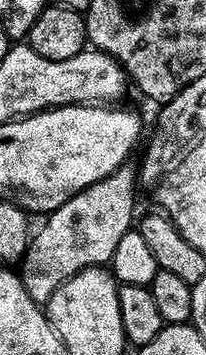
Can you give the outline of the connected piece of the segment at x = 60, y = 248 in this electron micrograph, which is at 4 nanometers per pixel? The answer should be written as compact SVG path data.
M126 164L124 166L120 166L114 174L111 176L107 176L103 180L99 180L95 184L91 184L87 188L83 188L83 192L79 192L75 196L71 196L71 200L67 200L63 203L59 208L55 208L54 210L48 211L45 223L41 226L41 231L34 233L29 240L29 247L25 249L24 258L20 259L19 263L19 273L21 276L21 285L23 289L29 294L29 301L33 304L45 304L48 303L49 297L53 295L55 292L55 288L59 288L66 280L68 280L71 276L75 276L79 272L83 272L87 268L91 268L92 266L104 267L106 264L112 263L113 257L115 256L115 247L119 245L119 239L122 238L128 230L134 225L133 222L133 197L136 196L137 190L139 191L139 174L136 169L132 170L132 165Z

